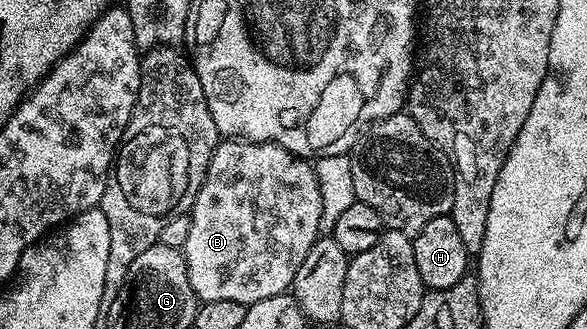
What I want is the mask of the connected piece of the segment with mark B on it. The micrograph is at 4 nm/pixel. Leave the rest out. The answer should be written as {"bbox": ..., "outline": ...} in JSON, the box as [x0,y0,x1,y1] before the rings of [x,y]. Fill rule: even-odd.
{"bbox":[182,137,322,303],"outline":[[[235,137],[221,141],[214,149],[214,157],[208,166],[206,177],[202,181],[202,189],[196,195],[196,200],[190,212],[190,237],[186,237],[186,245],[182,249],[184,259],[188,263],[188,276],[201,303],[210,301],[238,301],[239,303],[257,303],[266,301],[266,297],[283,295],[291,288],[294,277],[298,273],[298,265],[306,261],[306,253],[321,238],[320,218],[322,217],[322,193],[318,185],[315,166],[309,160],[282,149],[277,143],[250,143]]]}

